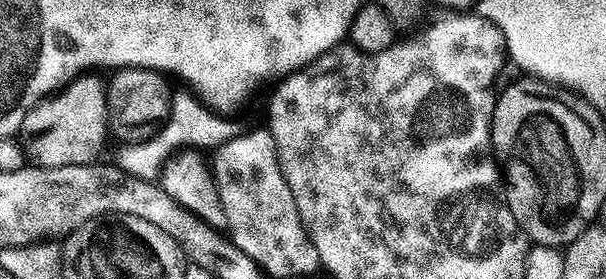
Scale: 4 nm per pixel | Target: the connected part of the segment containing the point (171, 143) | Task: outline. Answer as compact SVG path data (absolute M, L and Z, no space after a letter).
M189 90L174 91L171 96L170 112L157 132L149 139L120 147L115 158L116 165L129 176L139 180L156 181L168 157L182 150L209 152L223 145L231 136L228 124L220 115L211 111Z

